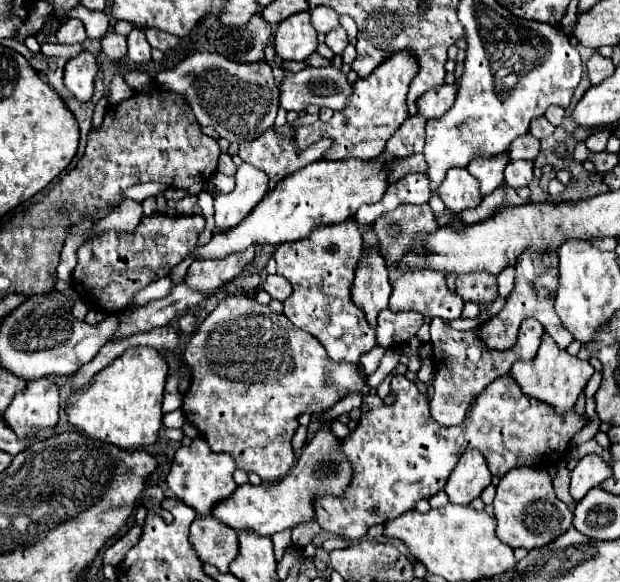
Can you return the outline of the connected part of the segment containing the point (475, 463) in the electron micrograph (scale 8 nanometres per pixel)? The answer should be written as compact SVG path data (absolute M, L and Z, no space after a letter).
M464 452L450 474L444 490L448 500L454 504L470 504L472 500L480 498L482 490L492 482L490 470L486 468L486 460L482 460L480 452Z

